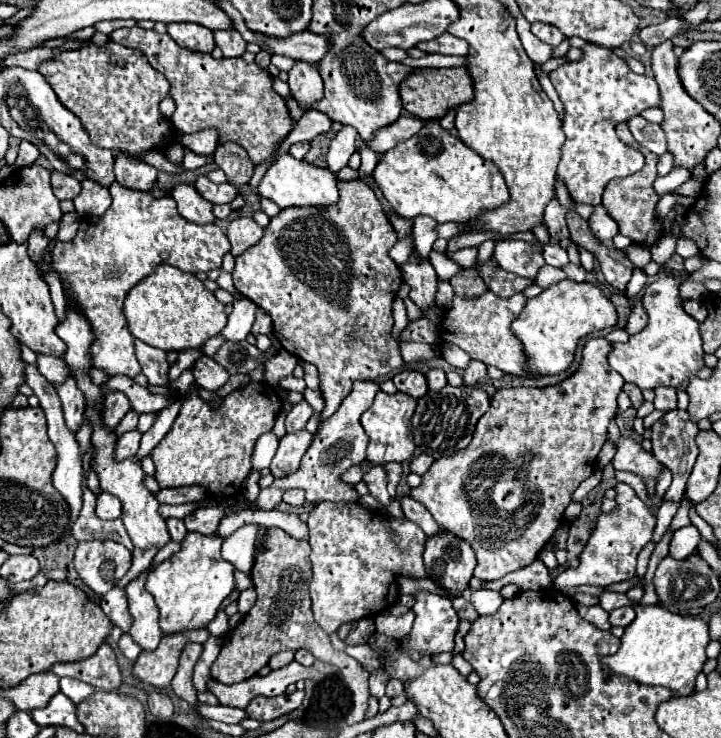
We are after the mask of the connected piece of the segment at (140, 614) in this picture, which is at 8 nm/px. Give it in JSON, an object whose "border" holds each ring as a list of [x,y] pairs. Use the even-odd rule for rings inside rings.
{"border":[[[147,572],[139,574],[137,580],[133,580],[129,586],[125,586],[129,614],[133,618],[133,624],[127,634],[143,650],[155,650],[159,640],[163,638],[163,632],[159,628],[159,612],[157,612],[155,600],[145,590],[145,580],[147,580]]]}

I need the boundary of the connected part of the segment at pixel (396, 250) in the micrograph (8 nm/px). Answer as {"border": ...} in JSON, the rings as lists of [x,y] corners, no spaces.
{"border":[[[403,238],[403,240],[399,240],[399,242],[389,250],[389,256],[393,258],[393,262],[395,262],[397,266],[401,266],[403,262],[407,262],[411,250],[413,250],[413,240],[411,240],[411,238]]]}

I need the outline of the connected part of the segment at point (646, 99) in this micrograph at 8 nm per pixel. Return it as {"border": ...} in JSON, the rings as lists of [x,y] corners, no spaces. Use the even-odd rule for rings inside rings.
{"border":[[[593,44],[583,46],[581,60],[559,66],[549,78],[565,108],[565,144],[561,148],[557,176],[565,180],[575,202],[599,206],[609,180],[635,174],[643,168],[643,154],[623,144],[617,138],[615,126],[629,122],[651,106],[659,106],[657,84],[651,76],[635,74],[627,62],[617,58],[611,50]]]}

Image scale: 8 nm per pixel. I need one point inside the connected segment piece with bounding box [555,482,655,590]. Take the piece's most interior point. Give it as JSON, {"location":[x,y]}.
{"location":[610,556]}

